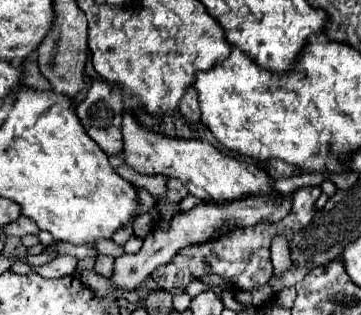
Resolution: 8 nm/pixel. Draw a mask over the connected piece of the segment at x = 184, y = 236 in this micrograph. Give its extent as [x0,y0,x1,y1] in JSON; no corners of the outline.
[110,193,292,291]

